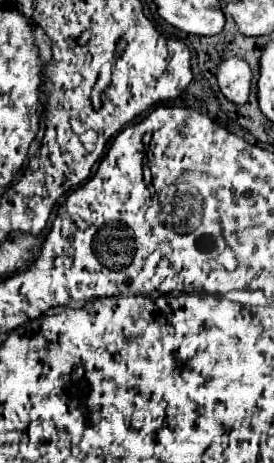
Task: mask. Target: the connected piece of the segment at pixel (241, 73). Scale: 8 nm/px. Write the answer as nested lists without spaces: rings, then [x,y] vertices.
[[[232,57],[223,60],[216,72],[218,86],[222,94],[232,100],[234,104],[244,104],[248,100],[250,82],[252,82],[252,70],[242,58]]]

